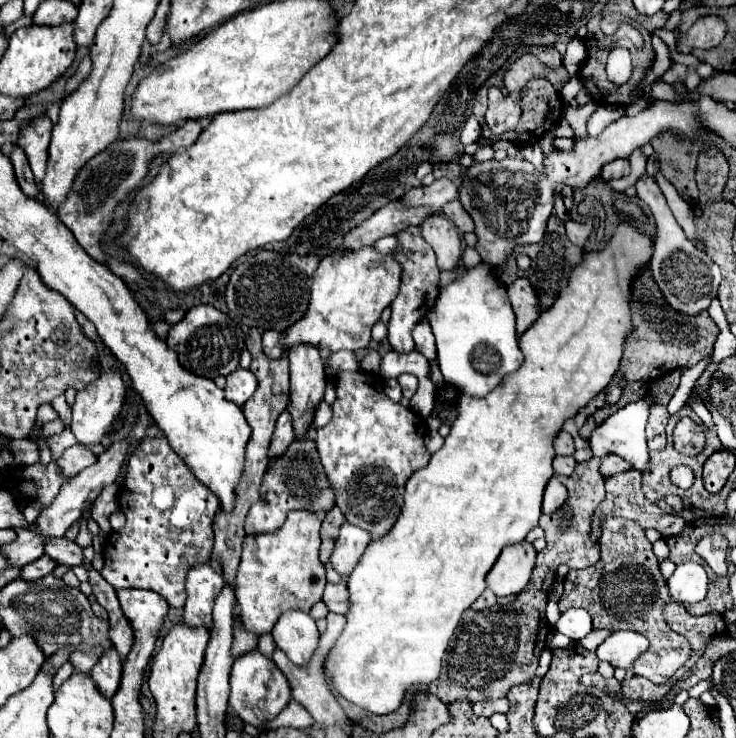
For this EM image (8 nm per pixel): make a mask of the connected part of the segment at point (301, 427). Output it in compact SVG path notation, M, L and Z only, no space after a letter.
M297 345L287 353L291 363L291 399L287 411L293 417L295 437L313 427L313 413L323 401L327 375L319 351L313 345Z

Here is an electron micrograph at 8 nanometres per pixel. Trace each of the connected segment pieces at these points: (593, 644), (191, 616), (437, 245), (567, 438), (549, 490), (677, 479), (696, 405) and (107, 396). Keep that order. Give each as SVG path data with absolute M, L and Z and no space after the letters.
M595 629L595 631L591 631L583 641L579 641L585 649L589 649L589 651L595 651L601 643L603 643L603 639L605 637L609 637L611 635L611 631L607 631L607 629Z
M209 563L199 565L187 575L187 601L183 621L189 627L213 629L213 597L221 593L223 577L211 569Z
M441 213L427 217L421 225L421 235L433 247L439 269L453 269L461 257L461 235L457 227Z
M561 431L555 439L555 451L557 455L573 455L575 453L575 445L573 445L573 437L567 431Z
M555 477L547 483L545 487L545 495L543 495L543 513L555 513L567 497L567 489L561 481L557 481Z
M678 466L671 471L670 479L680 488L690 488L693 485L693 471L687 466Z
M690 396L688 399L688 404L692 408L692 410L696 413L696 415L702 420L704 425L708 428L714 430L715 425L713 423L712 417L706 407L698 401L698 399L694 396Z
M101 371L99 377L89 383L85 389L77 391L75 403L73 403L73 421L71 421L71 431L77 437L79 443L91 445L91 443L101 443L105 439L105 433L109 431L111 423L123 409L123 399L125 399L125 383L121 379L121 373L117 371Z

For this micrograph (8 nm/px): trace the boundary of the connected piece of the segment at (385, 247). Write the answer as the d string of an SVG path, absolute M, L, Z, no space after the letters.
M383 237L383 239L375 241L373 247L375 247L379 253L393 253L395 247L397 247L397 239L395 239L395 237Z

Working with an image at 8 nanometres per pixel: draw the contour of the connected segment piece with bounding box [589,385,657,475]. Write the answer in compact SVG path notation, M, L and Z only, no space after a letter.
M649 385L649 389L645 391L645 395L641 399L621 407L617 413L613 413L609 419L605 419L591 433L589 445L593 449L593 455L605 457L605 455L613 453L613 455L619 455L621 459L625 459L641 475L649 473L649 449L647 449L647 439L645 439L645 423L647 423L647 417L649 417L649 409L655 403L657 403L657 391L655 391L655 385Z

